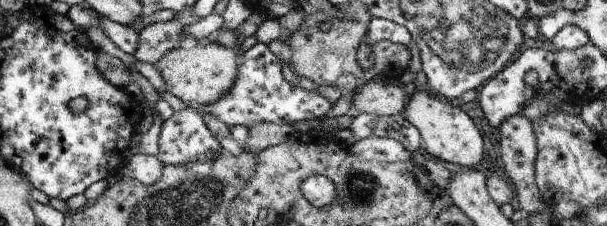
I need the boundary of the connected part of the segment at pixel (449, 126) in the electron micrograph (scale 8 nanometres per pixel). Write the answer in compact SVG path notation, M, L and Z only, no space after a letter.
M412 87L409 91L407 109L403 111L406 119L420 132L420 137L429 155L437 157L442 162L451 162L461 167L471 169L481 166L485 156L485 141L479 129L475 127L473 119L458 107L451 103L440 101L431 93L415 90Z

